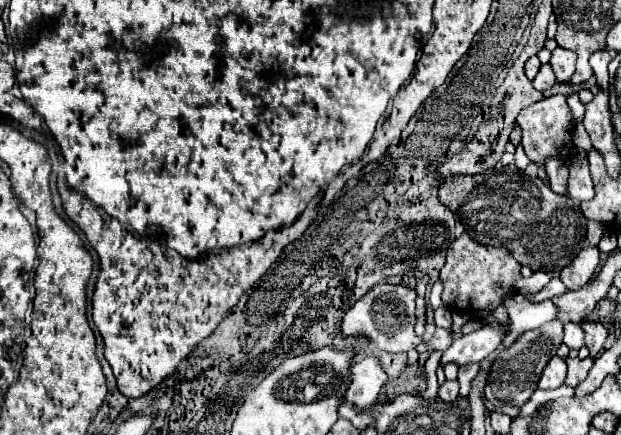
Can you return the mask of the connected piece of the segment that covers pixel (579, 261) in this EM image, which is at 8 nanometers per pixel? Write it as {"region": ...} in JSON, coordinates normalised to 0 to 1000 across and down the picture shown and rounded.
{"region":[[[944,568],[924,591],[924,600],[918,609],[911,609],[905,618],[902,641],[905,641],[905,651],[915,664],[934,664],[947,646],[953,646],[963,609],[966,609],[966,577],[963,577],[963,568]]]}

